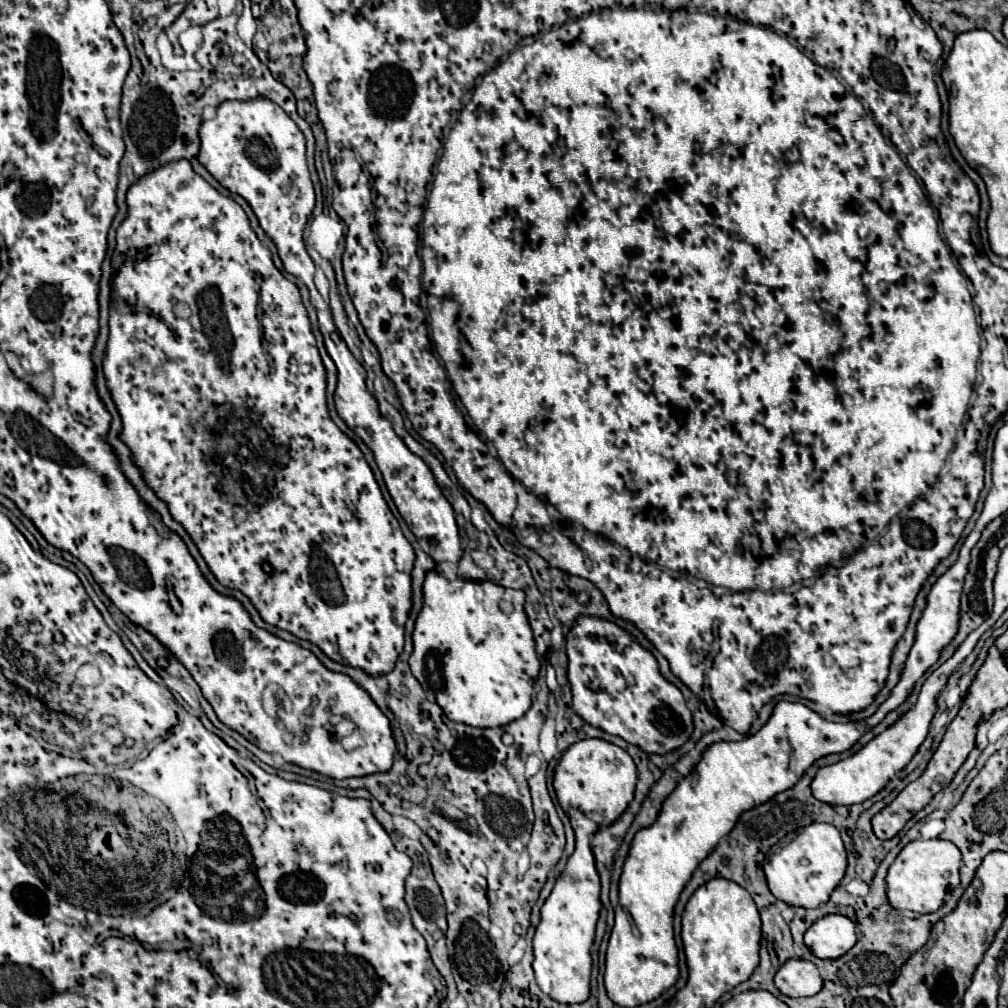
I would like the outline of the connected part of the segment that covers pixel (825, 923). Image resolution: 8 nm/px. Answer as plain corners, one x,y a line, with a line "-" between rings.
825,915
805,931
805,945
819,959
837,959
857,941
855,925
845,915

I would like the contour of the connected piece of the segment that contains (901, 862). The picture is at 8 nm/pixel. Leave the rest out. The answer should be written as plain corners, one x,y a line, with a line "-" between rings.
911,841
899,851
897,859
891,863
887,871
887,899
899,911
909,909
917,913
933,913
943,905
945,895
959,885
959,867
961,853
951,841

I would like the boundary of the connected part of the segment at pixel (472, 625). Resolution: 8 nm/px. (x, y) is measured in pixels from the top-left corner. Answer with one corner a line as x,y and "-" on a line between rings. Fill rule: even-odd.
427,573
423,583
423,607
413,629
413,653
409,657
409,665
425,693
437,701
437,705
451,721
471,727
503,727
523,717
531,707
540,671
540,658
535,653
533,631
523,611
525,593
489,580
463,579
465,578
457,577
455,581
449,581
441,573
-
503,600
508,600
513,605
511,613
501,611
499,603

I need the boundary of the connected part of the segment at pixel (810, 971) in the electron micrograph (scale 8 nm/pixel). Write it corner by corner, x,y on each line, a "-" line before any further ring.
789,959
777,971
775,987
787,997
807,997
821,991
823,979
811,961

